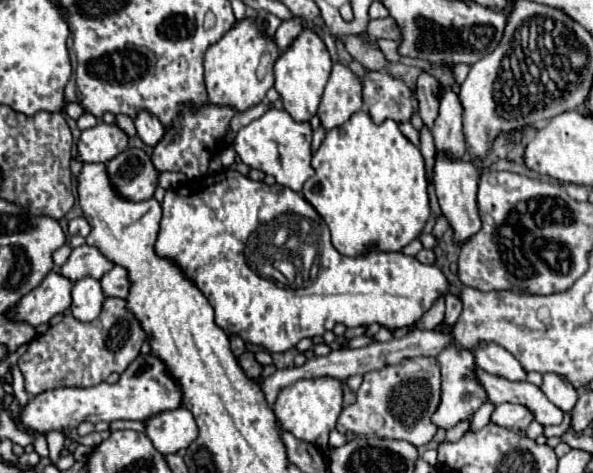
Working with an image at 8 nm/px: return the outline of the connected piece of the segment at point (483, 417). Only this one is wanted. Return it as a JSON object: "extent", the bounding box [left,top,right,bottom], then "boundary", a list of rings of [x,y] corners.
{"extent":[469,404,493,432],"boundary":[[[487,404],[487,406],[481,406],[475,416],[471,418],[471,424],[469,424],[469,430],[471,432],[479,432],[483,426],[489,424],[489,418],[491,418],[491,412],[493,412],[493,404]]]}

